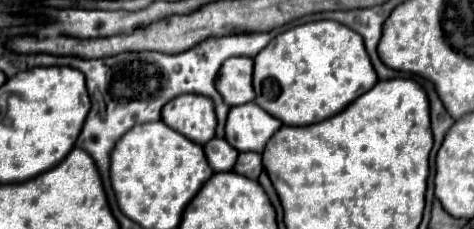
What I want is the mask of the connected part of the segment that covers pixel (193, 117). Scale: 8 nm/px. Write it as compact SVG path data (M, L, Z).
M182 94L162 108L162 122L202 146L206 144L206 140L202 138L214 138L214 104L210 98L200 94Z

